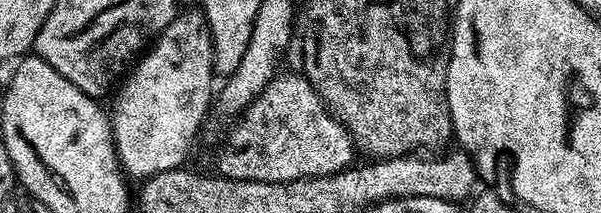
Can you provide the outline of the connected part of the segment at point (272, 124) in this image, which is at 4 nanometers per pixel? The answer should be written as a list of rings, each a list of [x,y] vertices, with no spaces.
[[[301,73],[273,77],[241,115],[242,123],[230,134],[218,158],[219,175],[240,181],[288,182],[297,178],[315,178],[347,169],[354,161],[355,139],[345,125],[328,109],[318,93]]]

